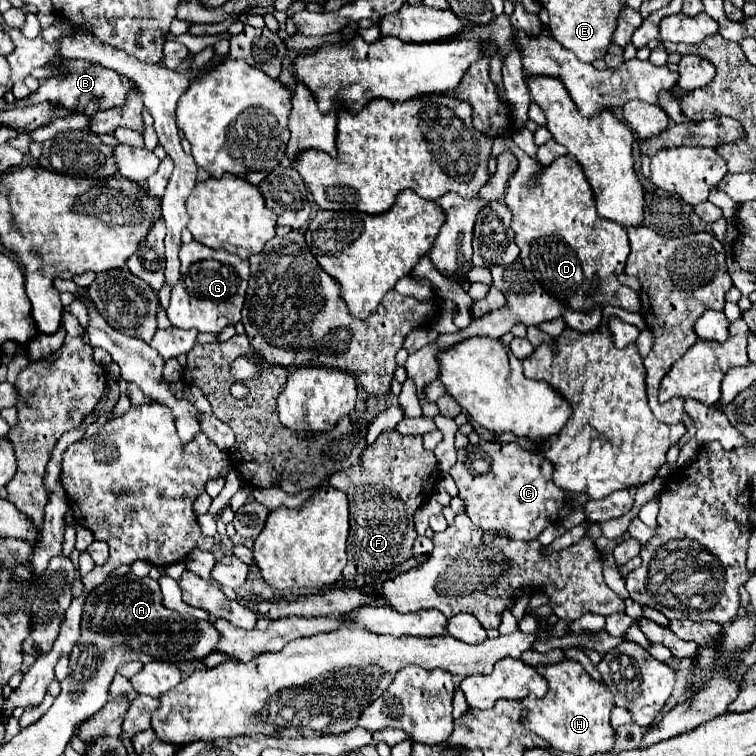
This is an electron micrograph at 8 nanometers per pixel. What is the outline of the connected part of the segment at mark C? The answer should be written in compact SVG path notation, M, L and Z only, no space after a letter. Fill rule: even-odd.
M478 443L478 445L466 445L458 449L458 461L454 467L450 467L450 475L454 477L460 493L458 497L466 503L468 517L480 525L484 531L494 531L498 535L508 535L510 539L520 541L532 541L536 539L546 527L558 523L558 511L566 503L566 493L554 485L552 481L552 463L538 453L522 449L518 443ZM490 457L490 467L486 473L476 473L470 467L470 459L482 459Z

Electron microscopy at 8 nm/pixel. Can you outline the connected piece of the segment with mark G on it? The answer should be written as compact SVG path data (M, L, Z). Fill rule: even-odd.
M196 241L180 249L180 283L172 289L172 299L166 309L170 323L178 329L196 329L206 333L220 333L228 325L240 321L244 293L248 287L248 261L220 249L208 249Z

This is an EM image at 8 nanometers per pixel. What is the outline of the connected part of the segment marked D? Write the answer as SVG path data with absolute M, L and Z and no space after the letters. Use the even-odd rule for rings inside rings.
M496 137L493 141L492 152L490 153L490 177L496 171L496 161L505 151L510 151L518 159L518 169L506 187L506 205L512 211L512 231L516 233L514 241L520 247L520 261L530 271L538 283L558 301L568 305L572 311L592 311L596 305L614 305L624 311L640 311L640 297L636 291L624 287L618 283L618 275L624 271L626 257L630 253L630 243L628 243L628 233L626 229L616 223L608 221L598 215L594 195L590 189L590 183L586 181L586 175L582 173L580 163L572 157L558 157L550 167L544 169L540 179L532 181L532 173L538 169L538 163L520 148L514 145L512 138Z

